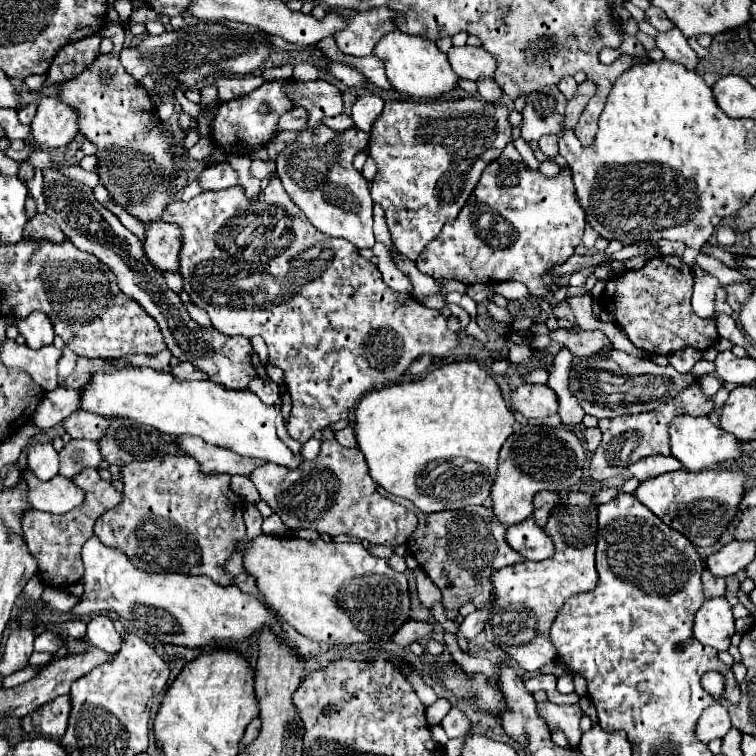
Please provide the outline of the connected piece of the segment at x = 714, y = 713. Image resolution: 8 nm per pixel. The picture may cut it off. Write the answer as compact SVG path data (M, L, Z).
M711 704L707 710L703 710L699 722L697 722L697 738L701 742L711 742L713 738L723 738L731 728L731 720L727 710L721 704Z

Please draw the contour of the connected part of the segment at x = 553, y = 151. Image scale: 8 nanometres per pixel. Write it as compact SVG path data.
M543 136L539 140L539 148L547 158L555 158L557 156L557 136Z

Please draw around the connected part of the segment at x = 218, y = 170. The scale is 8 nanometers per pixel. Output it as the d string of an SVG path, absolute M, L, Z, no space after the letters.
M215 164L215 166L207 166L199 178L197 178L199 186L203 192L207 190L223 190L223 188L231 188L237 184L237 172L227 164Z

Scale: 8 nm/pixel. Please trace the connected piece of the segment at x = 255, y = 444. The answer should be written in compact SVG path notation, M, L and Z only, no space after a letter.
M133 366L113 370L111 374L97 372L81 392L81 408L101 414L103 418L125 416L169 436L199 436L207 444L223 446L263 462L281 464L289 470L295 470L301 464L301 458L297 458L275 434L277 410L263 404L253 392L225 390L209 380L177 380L169 372Z

